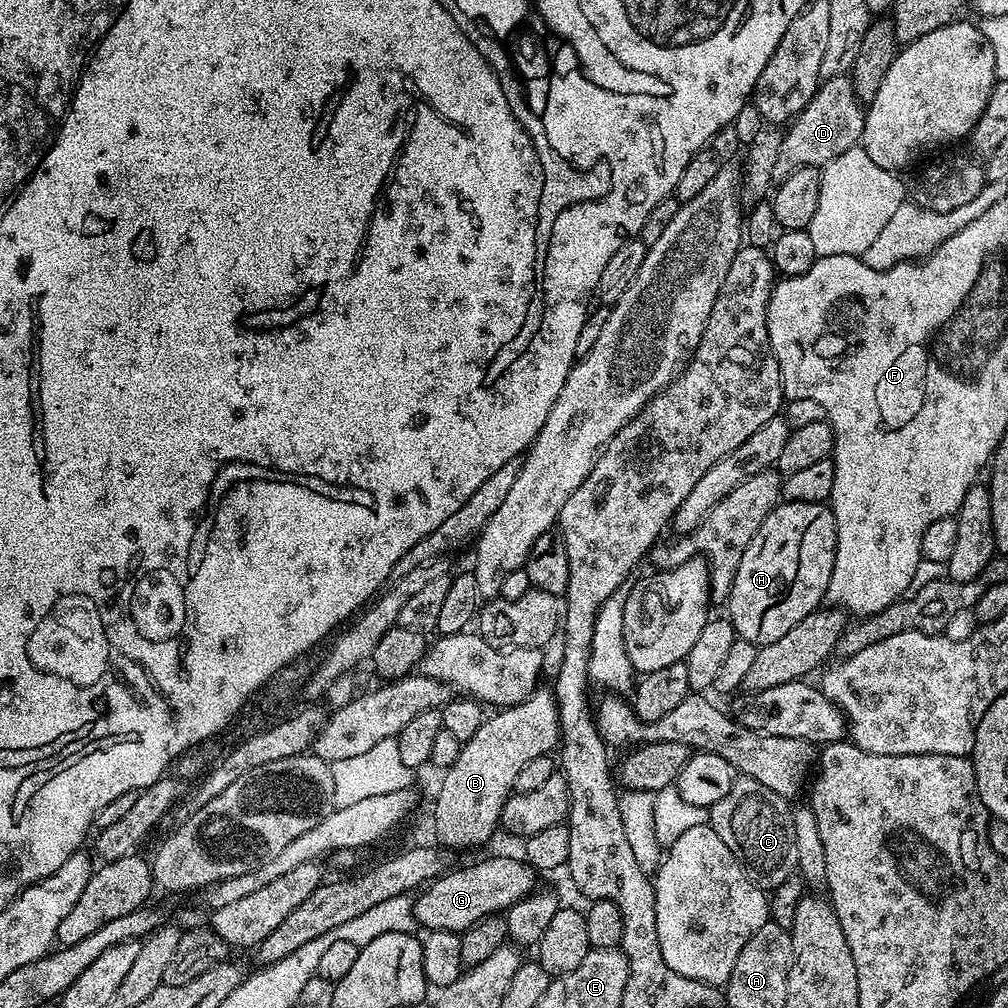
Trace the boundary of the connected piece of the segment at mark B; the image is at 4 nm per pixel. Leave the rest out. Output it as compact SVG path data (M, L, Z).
M545 686L537 687L535 692L530 694L530 698L526 698L522 702L518 702L509 708L501 708L493 711L483 722L482 727L479 728L474 734L474 738L463 741L460 745L460 753L458 758L454 761L454 766L450 766L443 773L444 776L440 780L440 789L436 792L436 805L432 808L432 824L436 827L436 836L441 840L439 843L445 849L453 850L452 848L476 848L479 844L484 844L491 838L495 832L500 828L500 815L502 814L502 806L506 806L508 797L512 795L514 786L514 778L518 778L518 770L526 767L532 759L539 756L547 756L559 745L560 742L560 719L558 718L558 710L556 709L556 694L551 687L544 688Z

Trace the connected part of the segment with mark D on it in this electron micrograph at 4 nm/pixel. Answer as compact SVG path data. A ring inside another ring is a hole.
M847 75L824 80L810 102L783 129L778 159L774 162L773 181L785 180L791 172L805 166L823 166L838 154L857 147L864 135L865 105L860 103L851 79Z

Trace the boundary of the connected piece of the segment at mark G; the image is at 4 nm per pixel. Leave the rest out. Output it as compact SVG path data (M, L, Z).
M492 856L489 860L480 860L457 872L452 871L445 871L415 897L413 908L416 923L421 929L462 933L486 916L503 913L537 887L538 876L534 869L523 859L516 857L515 860L512 856Z

